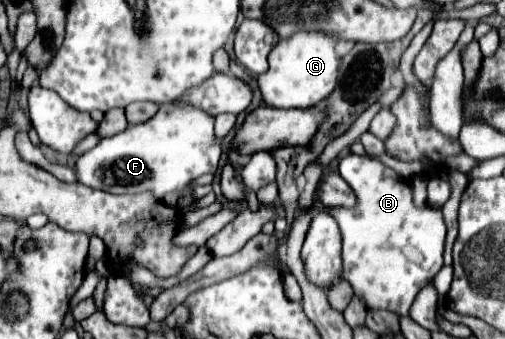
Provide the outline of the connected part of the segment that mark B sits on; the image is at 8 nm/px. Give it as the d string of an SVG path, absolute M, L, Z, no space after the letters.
M348 155L340 159L340 175L356 195L354 207L330 209L342 231L342 279L346 279L354 295L364 303L380 303L380 309L410 311L418 291L434 279L442 267L442 251L446 239L446 225L442 211L430 207L416 207L412 201L412 187L408 179L400 177L394 169L370 155Z

